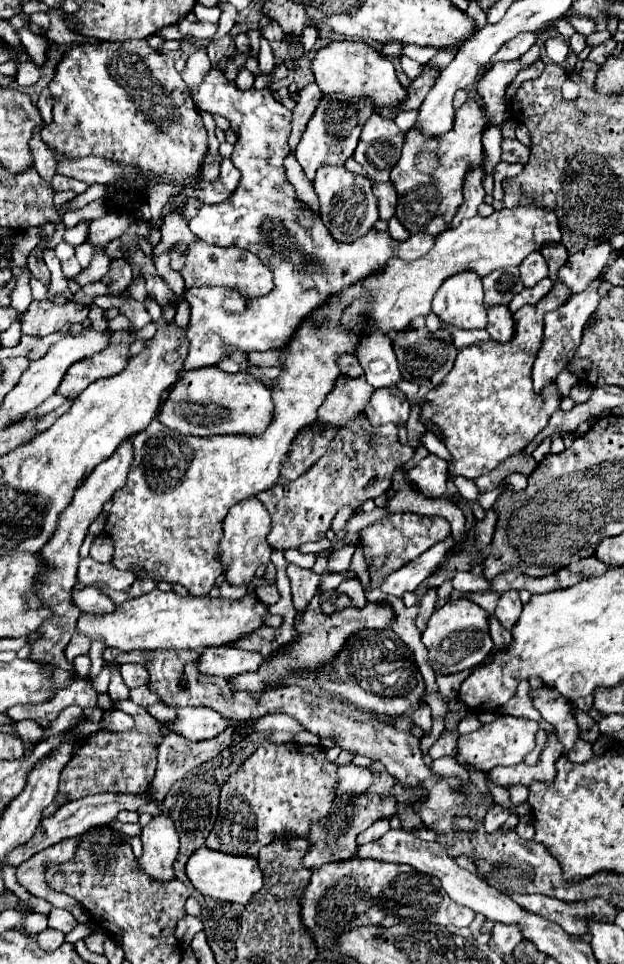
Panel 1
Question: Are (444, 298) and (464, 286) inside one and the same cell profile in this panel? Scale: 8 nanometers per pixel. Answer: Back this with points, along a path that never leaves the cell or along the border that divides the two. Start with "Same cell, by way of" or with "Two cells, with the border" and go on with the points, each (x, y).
Same cell, by way of (442, 293)

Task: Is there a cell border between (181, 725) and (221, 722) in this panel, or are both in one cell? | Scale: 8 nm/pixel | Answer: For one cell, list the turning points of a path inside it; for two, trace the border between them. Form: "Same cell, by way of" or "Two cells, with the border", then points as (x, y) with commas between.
Same cell, by way of (185, 724)

